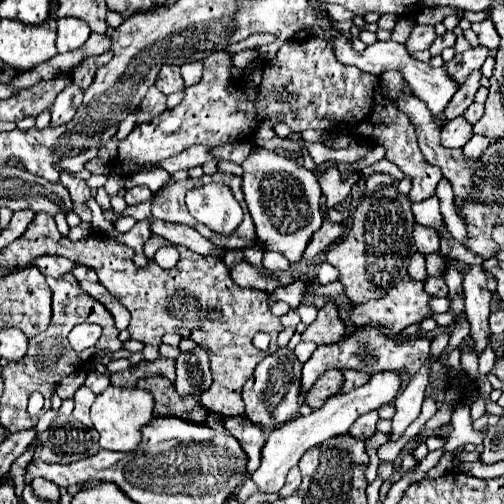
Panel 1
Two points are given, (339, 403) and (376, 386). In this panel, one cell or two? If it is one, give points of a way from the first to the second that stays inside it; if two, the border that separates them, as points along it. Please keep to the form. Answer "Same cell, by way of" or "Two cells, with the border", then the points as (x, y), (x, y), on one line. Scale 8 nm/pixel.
Same cell, by way of (357, 395)

